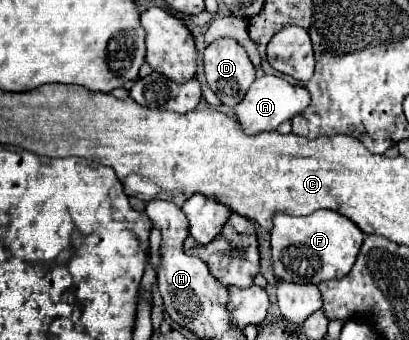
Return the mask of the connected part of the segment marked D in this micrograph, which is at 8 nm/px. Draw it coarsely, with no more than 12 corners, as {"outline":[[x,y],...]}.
{"outline":[[235,39],[205,49],[205,79],[235,107],[255,67]]}

